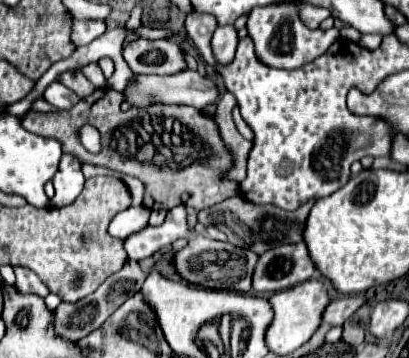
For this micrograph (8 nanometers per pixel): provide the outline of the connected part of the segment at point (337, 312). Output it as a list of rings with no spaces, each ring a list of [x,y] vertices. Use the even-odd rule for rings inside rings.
[[[347,295],[341,299],[331,301],[331,305],[323,313],[323,321],[331,325],[343,325],[361,305],[365,305],[369,299],[365,295]]]

